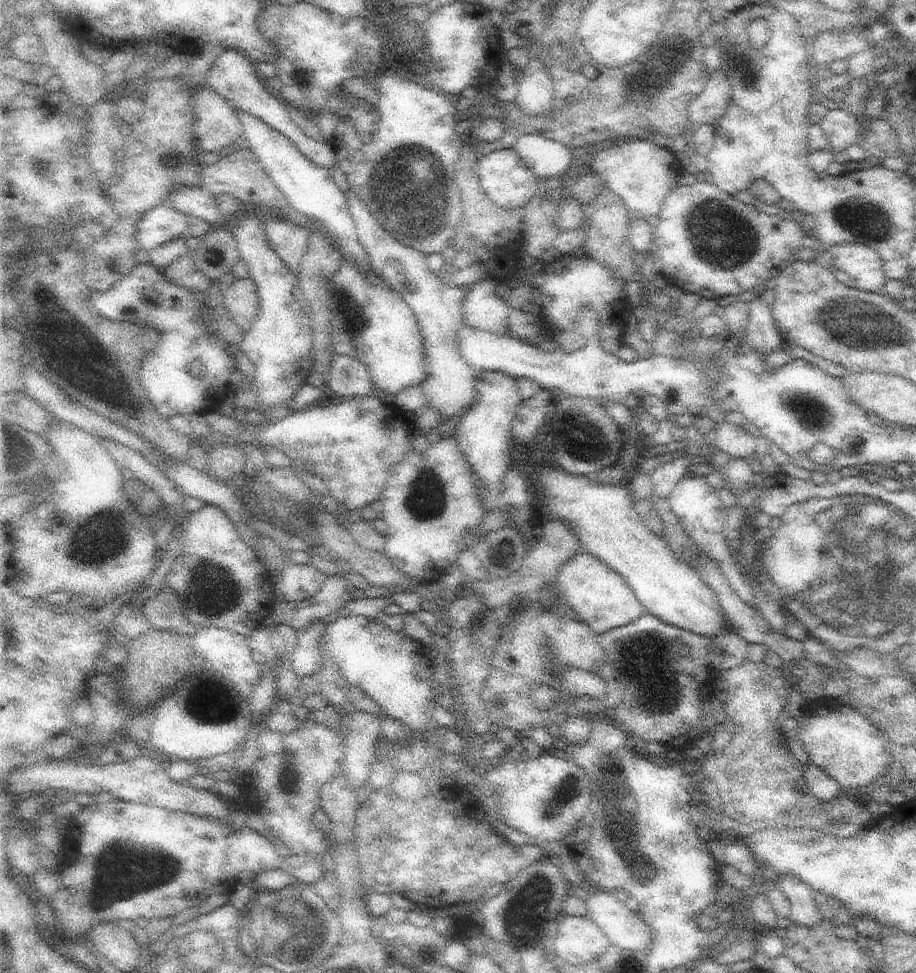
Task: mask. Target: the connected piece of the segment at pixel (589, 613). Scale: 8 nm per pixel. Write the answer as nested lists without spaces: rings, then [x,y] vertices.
[[[578,552],[574,558],[562,564],[557,576],[556,584],[560,584],[561,592],[566,594],[566,600],[572,610],[582,618],[582,620],[598,636],[623,627],[638,620],[646,614],[645,606],[638,600],[627,580],[622,578],[619,572],[610,568],[604,560],[600,560],[590,552]]]

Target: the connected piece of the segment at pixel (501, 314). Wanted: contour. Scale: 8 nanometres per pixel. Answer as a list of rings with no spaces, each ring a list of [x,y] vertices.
[[[488,278],[470,287],[462,304],[463,323],[466,326],[498,336],[511,334],[509,314],[512,308],[498,296],[499,287],[495,280]]]

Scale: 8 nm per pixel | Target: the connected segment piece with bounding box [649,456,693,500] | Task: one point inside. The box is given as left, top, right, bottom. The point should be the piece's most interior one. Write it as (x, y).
(665, 478)

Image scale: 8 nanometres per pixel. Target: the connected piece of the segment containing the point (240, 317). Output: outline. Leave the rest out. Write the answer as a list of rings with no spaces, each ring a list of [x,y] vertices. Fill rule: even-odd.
[[[252,278],[236,279],[230,287],[223,288],[223,304],[240,333],[248,332],[252,322],[260,314],[260,298],[256,282]]]

